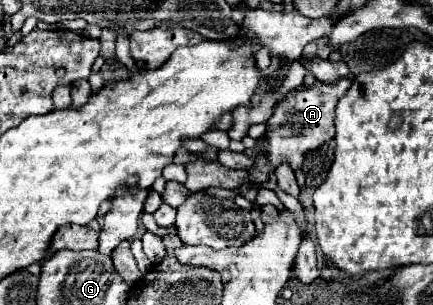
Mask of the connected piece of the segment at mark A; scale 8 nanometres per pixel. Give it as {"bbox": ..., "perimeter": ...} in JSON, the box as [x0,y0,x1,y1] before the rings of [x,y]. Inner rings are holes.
{"bbox":[267,77,352,171],"perimeter":[[[347,77],[339,79],[339,83],[315,83],[311,87],[299,87],[289,93],[281,105],[275,107],[271,119],[267,121],[267,159],[277,167],[281,163],[289,163],[295,171],[301,169],[303,157],[307,151],[317,149],[319,145],[331,141],[335,137],[335,105],[345,95],[352,85],[352,80]]]}

